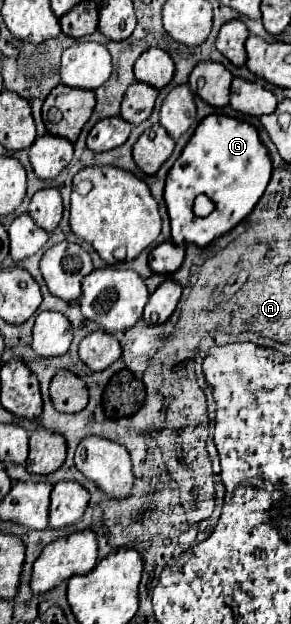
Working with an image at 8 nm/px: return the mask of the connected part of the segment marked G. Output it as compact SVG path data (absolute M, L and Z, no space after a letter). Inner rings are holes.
M226 114L206 116L194 130L190 142L186 144L166 178L164 198L170 214L174 244L192 242L196 246L206 246L214 238L230 232L252 212L268 186L270 174L270 154L252 124ZM198 194L210 196L216 204L216 210L206 218L198 218L192 212L194 198Z

